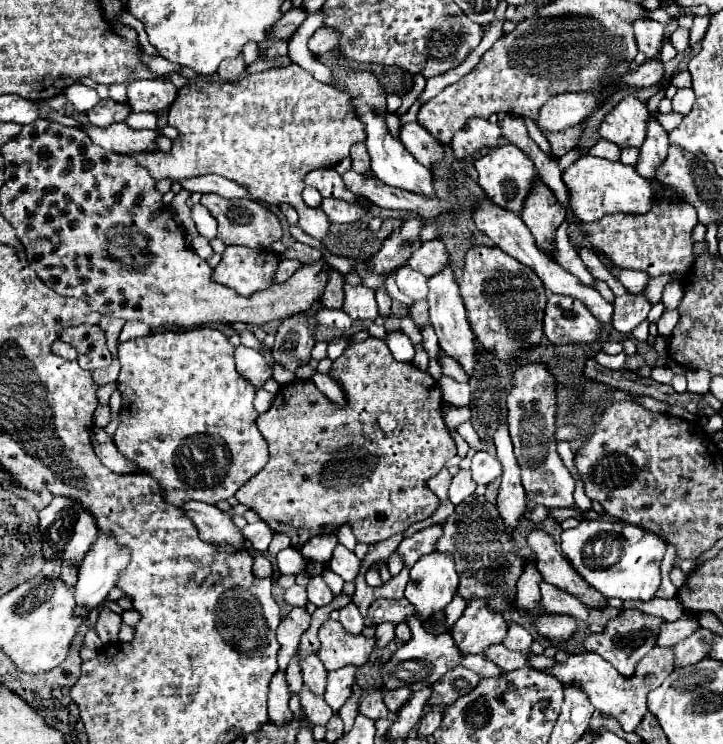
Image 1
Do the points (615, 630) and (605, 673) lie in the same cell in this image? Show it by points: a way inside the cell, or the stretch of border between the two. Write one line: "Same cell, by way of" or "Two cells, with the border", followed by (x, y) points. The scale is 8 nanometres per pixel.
Two cells, with the border (584, 651), (599, 654), (608, 663), (611, 663), (615, 670), (618, 670), (623, 676), (629, 677), (634, 674), (635, 666), (658, 645)

